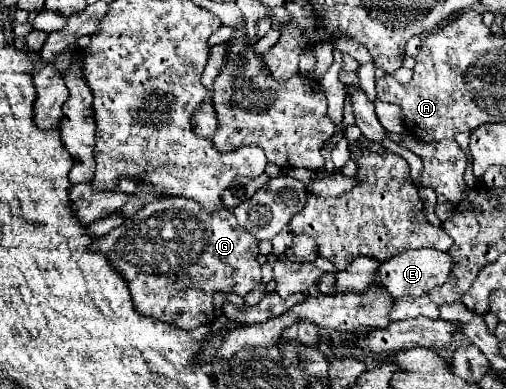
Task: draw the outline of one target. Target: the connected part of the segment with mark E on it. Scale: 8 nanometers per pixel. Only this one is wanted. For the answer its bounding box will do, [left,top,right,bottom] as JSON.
[376,249,452,299]

